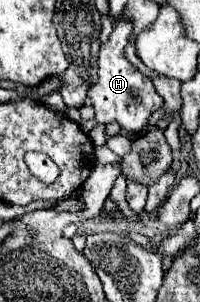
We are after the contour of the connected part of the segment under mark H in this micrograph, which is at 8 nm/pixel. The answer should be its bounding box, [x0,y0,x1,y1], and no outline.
[80,18,162,136]

